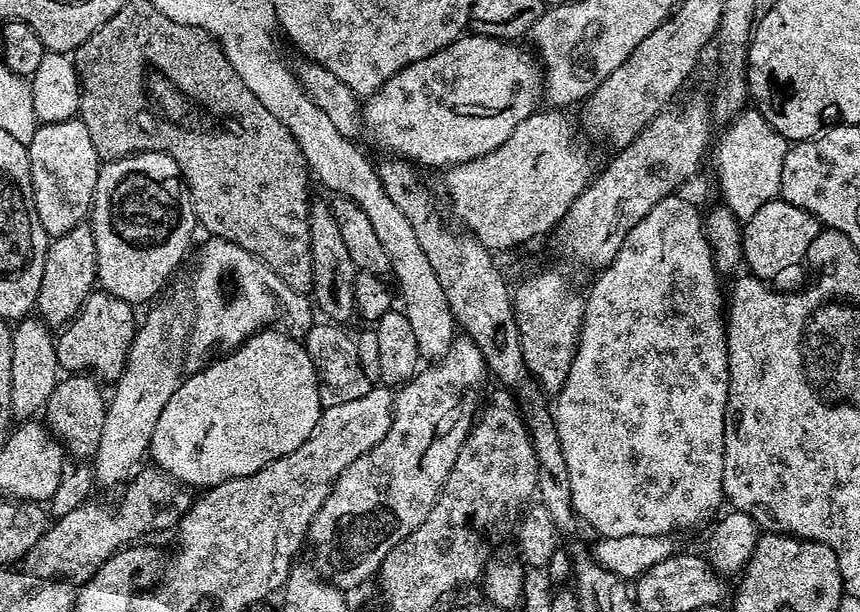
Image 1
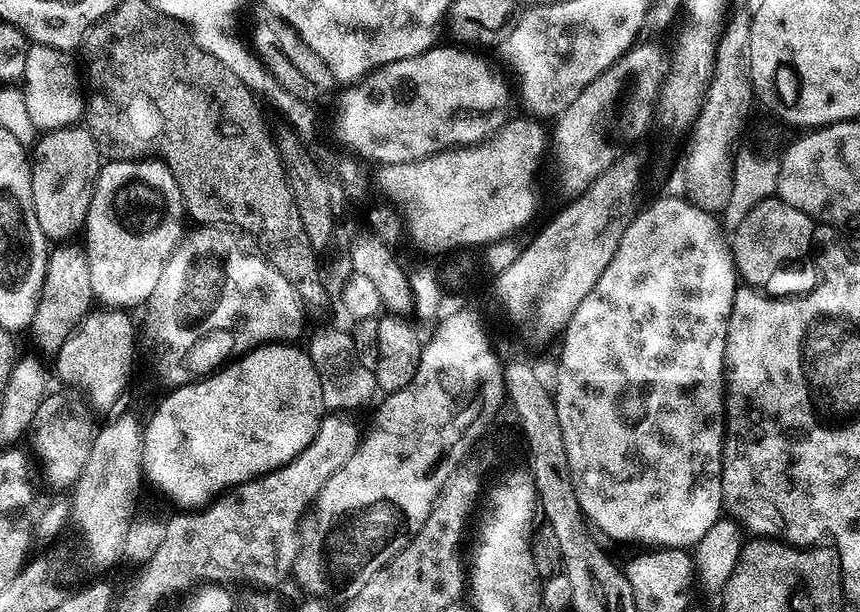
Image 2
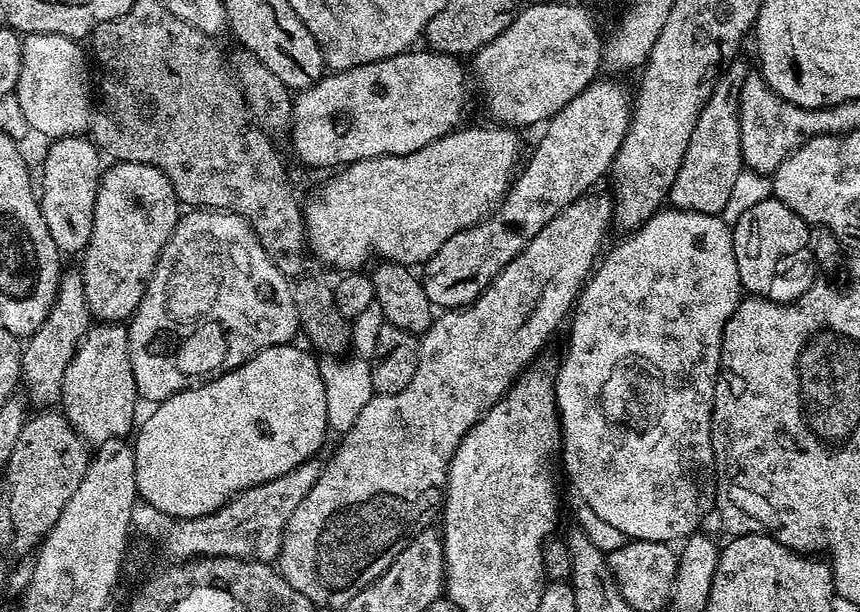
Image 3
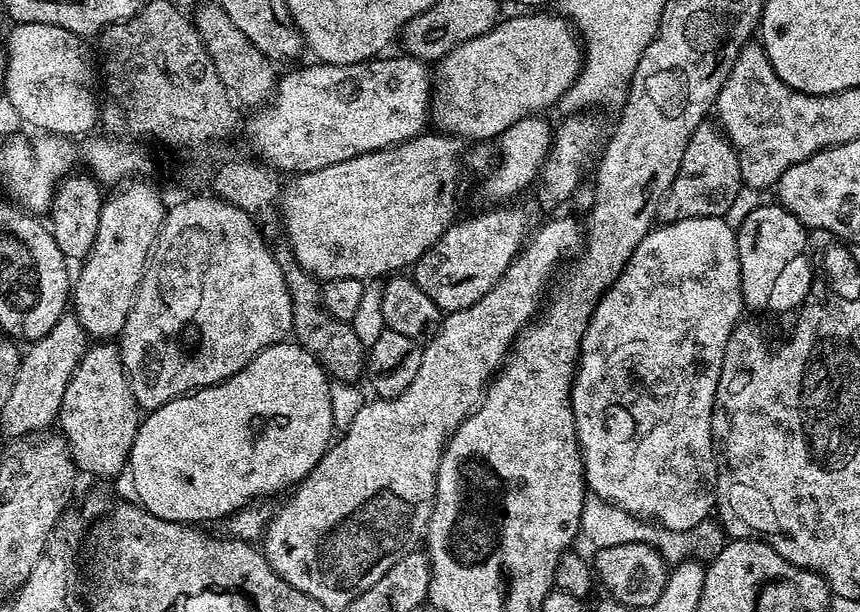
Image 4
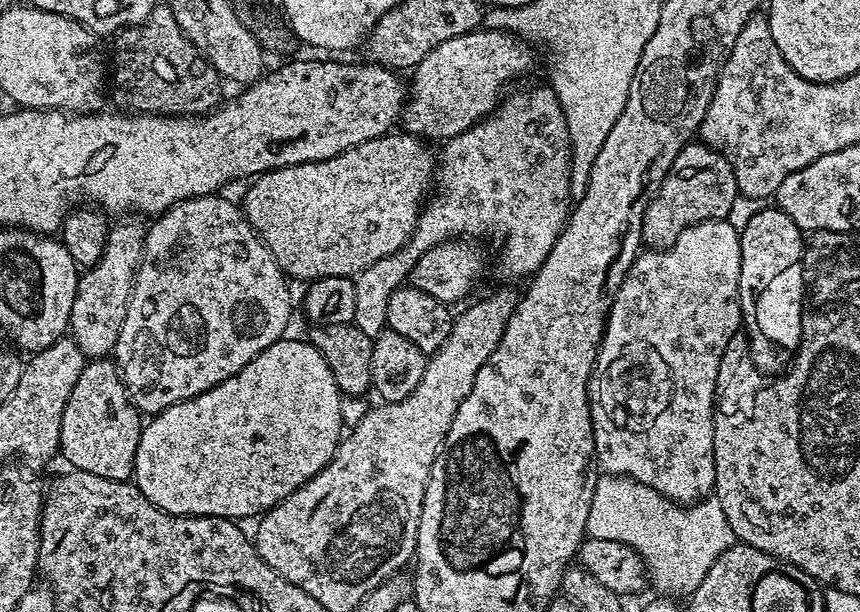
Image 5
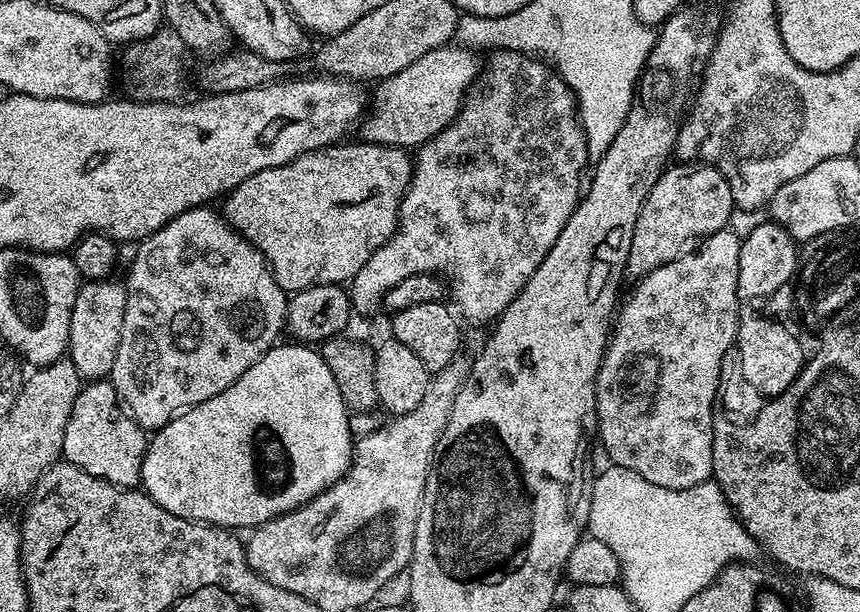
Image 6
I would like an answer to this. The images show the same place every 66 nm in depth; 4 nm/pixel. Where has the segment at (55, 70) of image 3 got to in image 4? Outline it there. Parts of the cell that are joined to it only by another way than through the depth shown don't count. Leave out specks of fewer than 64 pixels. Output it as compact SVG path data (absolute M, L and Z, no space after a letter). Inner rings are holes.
M22 23L12 26L12 30L8 36L8 44L4 46L7 54L7 70L6 78L2 82L2 88L4 88L4 98L12 102L12 106L17 110L19 116L22 118L25 125L32 125L38 129L37 131L45 132L51 135L61 135L69 138L76 138L78 134L84 134L86 132L91 133L94 126L97 127L99 123L99 105L100 100L98 97L98 74L94 72L94 66L92 64L92 58L85 46L87 44L81 37L73 34L72 31L66 30L64 27L50 26L49 23Z

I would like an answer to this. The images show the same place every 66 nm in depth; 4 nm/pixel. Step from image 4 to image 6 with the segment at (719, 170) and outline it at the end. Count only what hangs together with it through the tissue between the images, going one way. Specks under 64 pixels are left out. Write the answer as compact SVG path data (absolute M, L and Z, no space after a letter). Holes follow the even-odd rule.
M676 162L665 168L658 182L654 182L646 202L642 202L638 222L634 226L634 238L630 242L627 279L635 282L640 277L658 270L658 266L666 266L666 262L674 262L689 250L695 249L715 232L725 231L728 228L728 219L732 217L733 207L730 182L715 165L701 162Z

